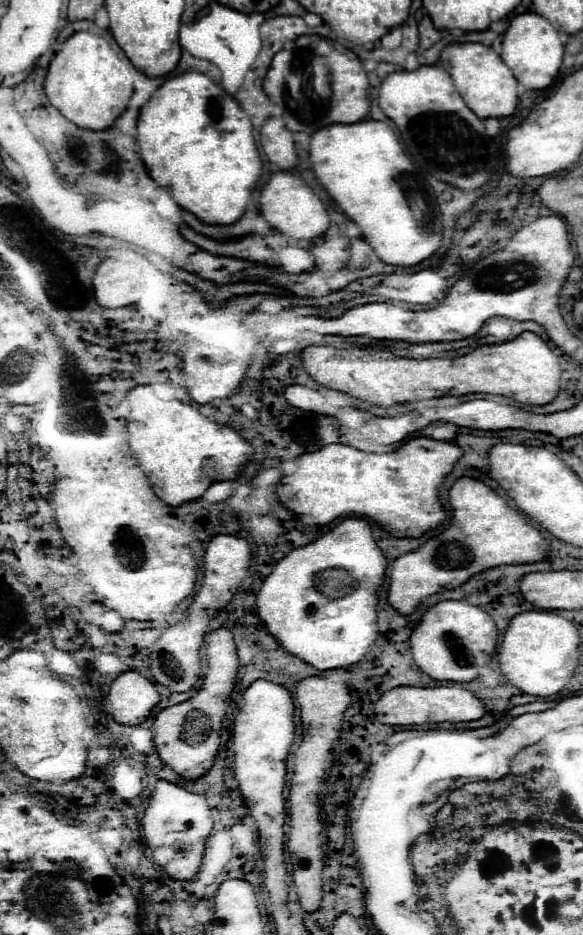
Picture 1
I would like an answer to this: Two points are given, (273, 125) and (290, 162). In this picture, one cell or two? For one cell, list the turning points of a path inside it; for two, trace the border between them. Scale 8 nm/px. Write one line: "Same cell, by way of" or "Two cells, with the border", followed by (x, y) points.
Same cell, by way of (276, 139)

